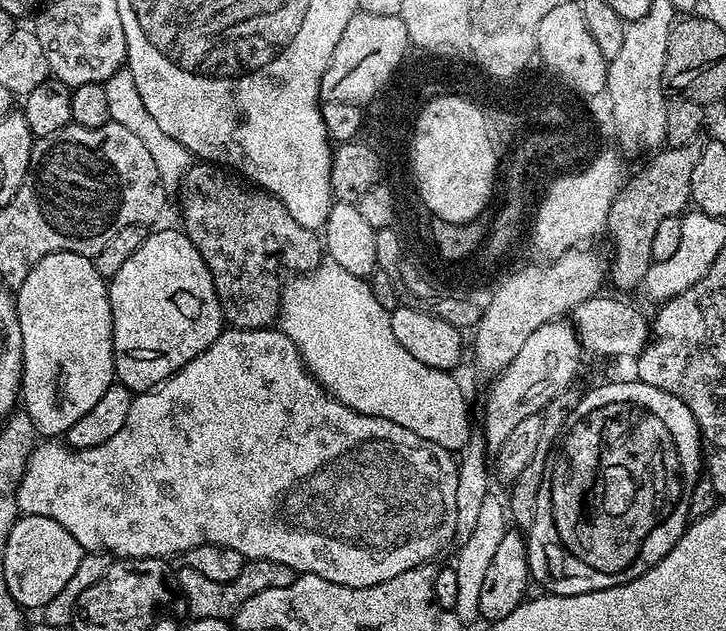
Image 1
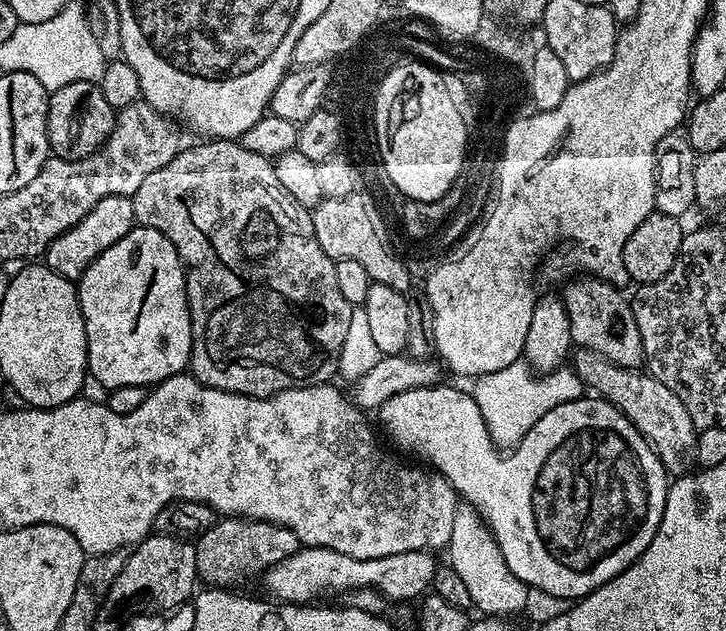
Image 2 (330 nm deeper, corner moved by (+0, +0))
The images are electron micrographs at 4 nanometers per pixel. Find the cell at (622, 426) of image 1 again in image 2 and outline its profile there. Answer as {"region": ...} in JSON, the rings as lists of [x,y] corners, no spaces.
{"region":[[[441,382],[432,385],[431,388],[406,390],[406,394],[394,394],[394,398],[390,398],[378,409],[380,424],[384,427],[385,434],[402,451],[413,452],[414,455],[429,460],[429,462],[424,462],[431,465],[435,471],[442,473],[452,483],[457,497],[463,498],[476,509],[476,512],[488,525],[488,529],[494,534],[494,538],[498,542],[498,550],[502,550],[502,558],[506,558],[506,566],[510,566],[510,574],[514,574],[514,578],[518,578],[529,588],[544,590],[549,594],[557,595],[558,598],[575,602],[582,596],[588,596],[595,588],[601,588],[603,584],[610,582],[618,574],[625,572],[644,553],[646,546],[650,546],[664,517],[670,477],[662,466],[658,454],[654,454],[654,450],[646,442],[644,435],[634,427],[630,418],[619,412],[609,400],[581,398],[574,402],[562,402],[558,406],[554,406],[554,410],[550,410],[550,414],[538,418],[536,425],[520,439],[520,443],[515,445],[511,451],[501,454],[494,450],[478,402],[465,389],[463,392],[460,388],[447,388],[446,384]]]}

